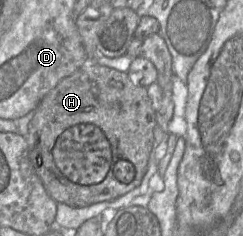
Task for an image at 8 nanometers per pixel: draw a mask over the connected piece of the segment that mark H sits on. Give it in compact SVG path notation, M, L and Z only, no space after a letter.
M88 62L41 100L26 140L34 171L56 203L84 208L113 201L140 185L157 126L147 88L121 72Z

